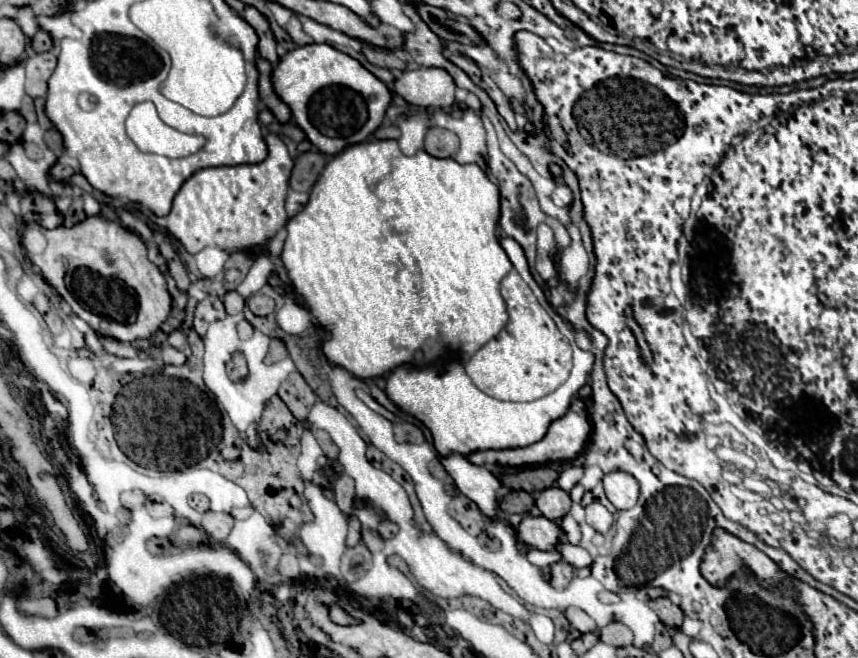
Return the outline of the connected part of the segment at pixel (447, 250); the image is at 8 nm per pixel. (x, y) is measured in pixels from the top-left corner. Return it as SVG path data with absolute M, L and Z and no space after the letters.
M365 141L359 145L351 145L345 151L337 153L321 171L317 183L313 185L309 203L303 211L289 219L287 223L287 239L281 253L283 267L293 283L293 293L305 297L307 309L317 317L323 331L331 335L331 339L323 341L321 351L333 365L345 367L357 379L381 377L389 373L393 367L401 363L411 365L431 365L447 355L447 347L459 347L463 351L463 361L469 359L483 343L495 337L503 323L507 323L507 309L499 295L501 279L511 271L511 261L507 259L503 247L499 245L495 227L499 221L499 189L491 183L491 179L477 165L459 165L453 159L435 159L425 151L417 151L413 157L405 157L397 145L397 141Z

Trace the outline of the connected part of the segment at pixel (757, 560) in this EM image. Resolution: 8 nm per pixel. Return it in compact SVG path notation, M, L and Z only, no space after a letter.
M715 531L713 545L707 549L703 559L703 575L711 583L723 583L723 579L735 573L741 563L747 565L765 583L777 583L785 579L783 571L779 571L779 567L775 567L775 563L765 553L735 539L733 535L727 535L725 531Z

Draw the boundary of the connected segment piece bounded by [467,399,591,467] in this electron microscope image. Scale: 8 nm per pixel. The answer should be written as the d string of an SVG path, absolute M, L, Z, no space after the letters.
M575 399L563 419L557 419L551 423L547 435L539 441L533 443L531 447L517 447L517 449L503 449L503 451L477 451L475 455L469 455L467 459L475 465L487 465L487 463L501 463L501 465L511 465L511 467L521 467L521 465L543 465L543 463L563 463L563 461L573 461L579 457L583 451L587 439L589 439L591 423L585 413L585 403L581 399Z

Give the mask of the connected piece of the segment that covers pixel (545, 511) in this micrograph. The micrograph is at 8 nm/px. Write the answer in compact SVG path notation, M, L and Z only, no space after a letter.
M549 487L545 491L541 491L541 495L537 497L535 505L541 511L541 515L545 515L551 521L559 521L561 517L567 515L567 511L571 509L571 497L567 491L563 491L561 487Z

